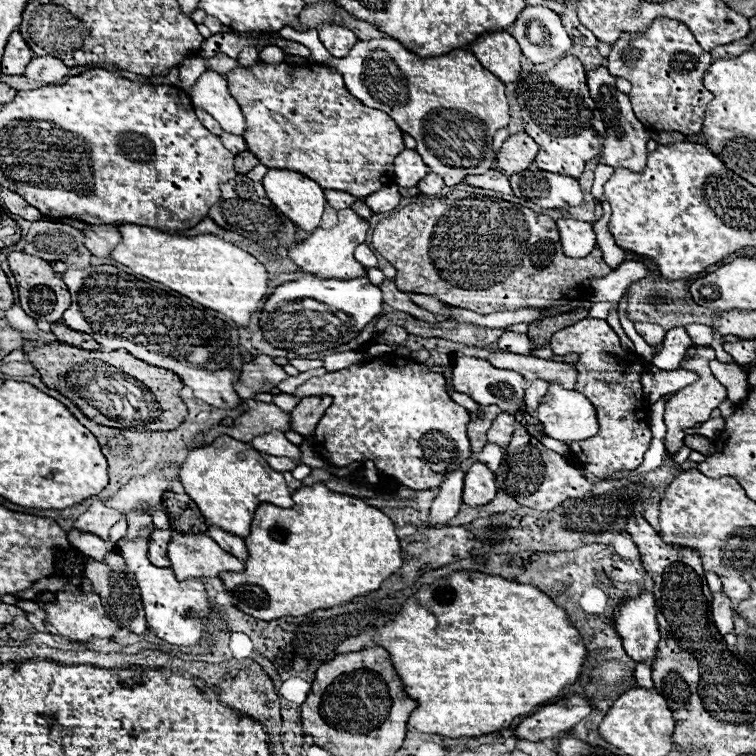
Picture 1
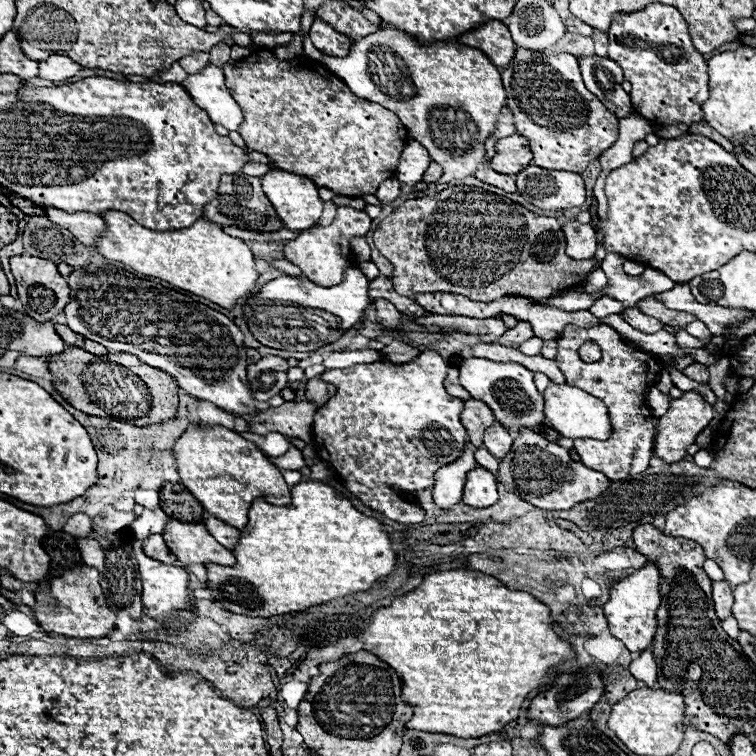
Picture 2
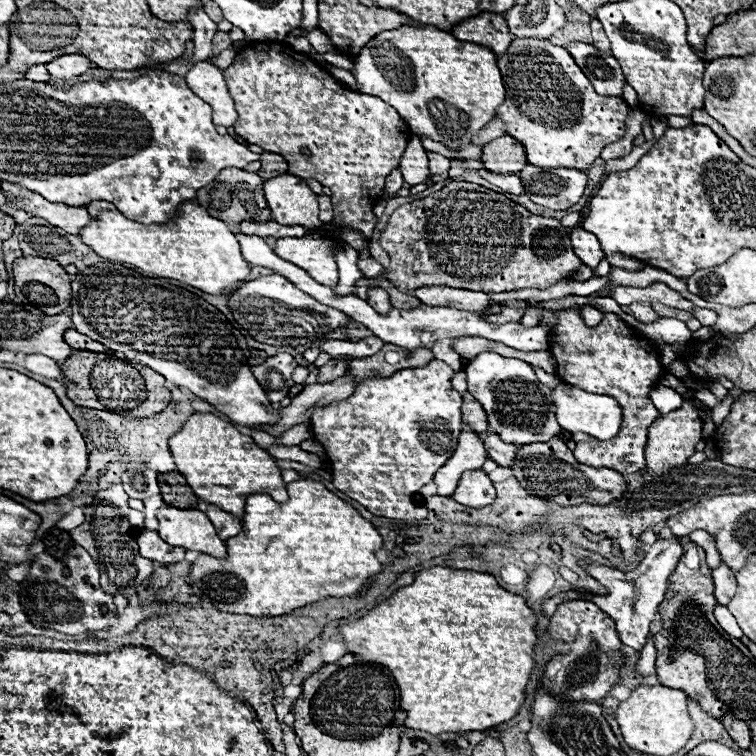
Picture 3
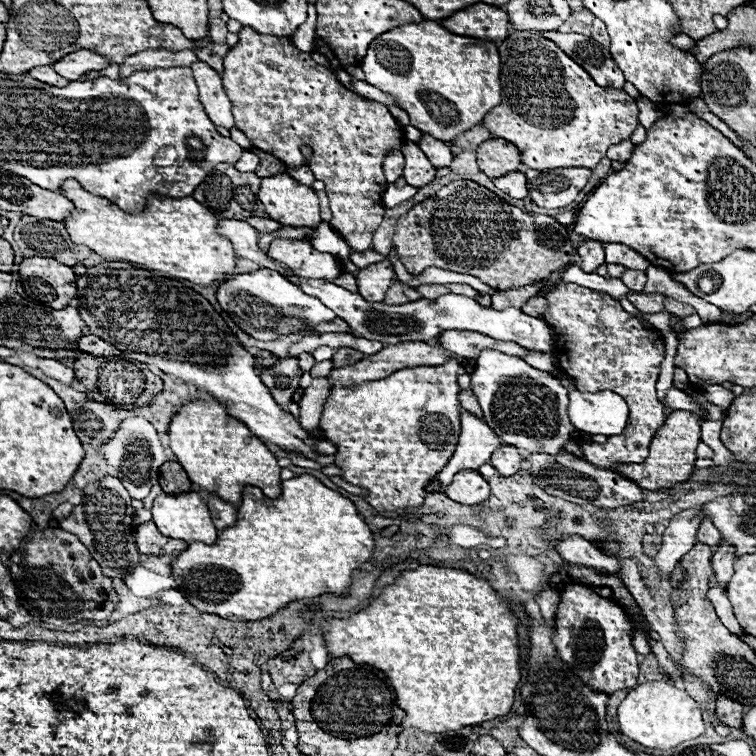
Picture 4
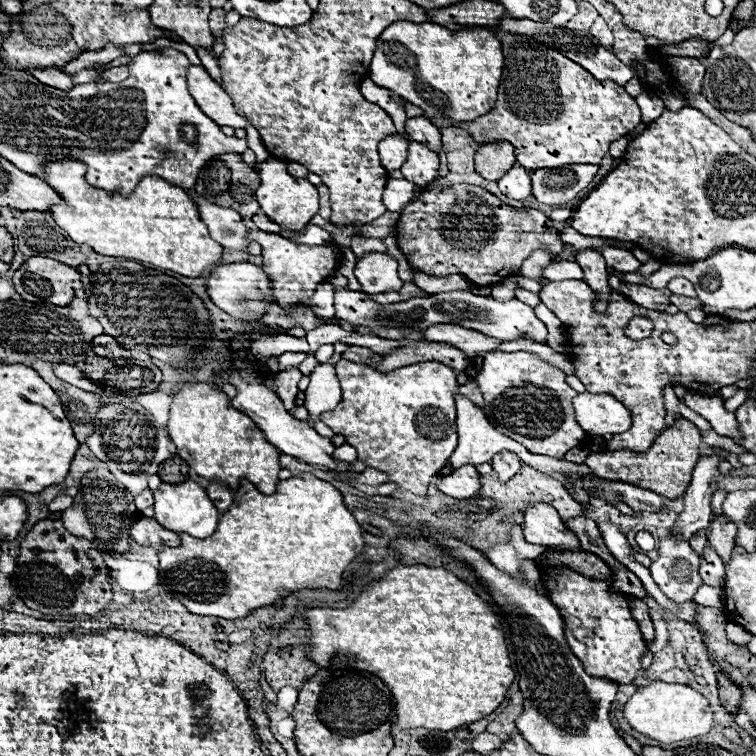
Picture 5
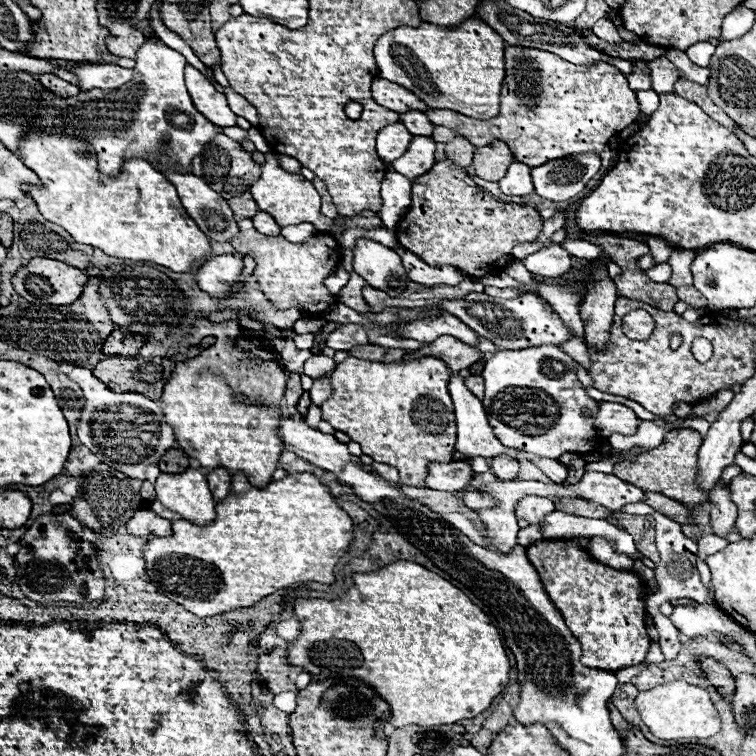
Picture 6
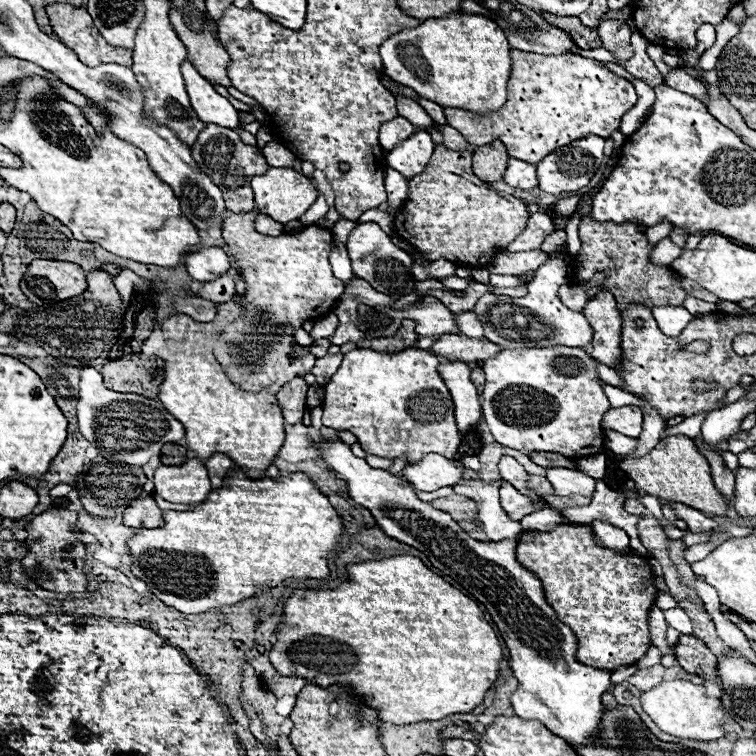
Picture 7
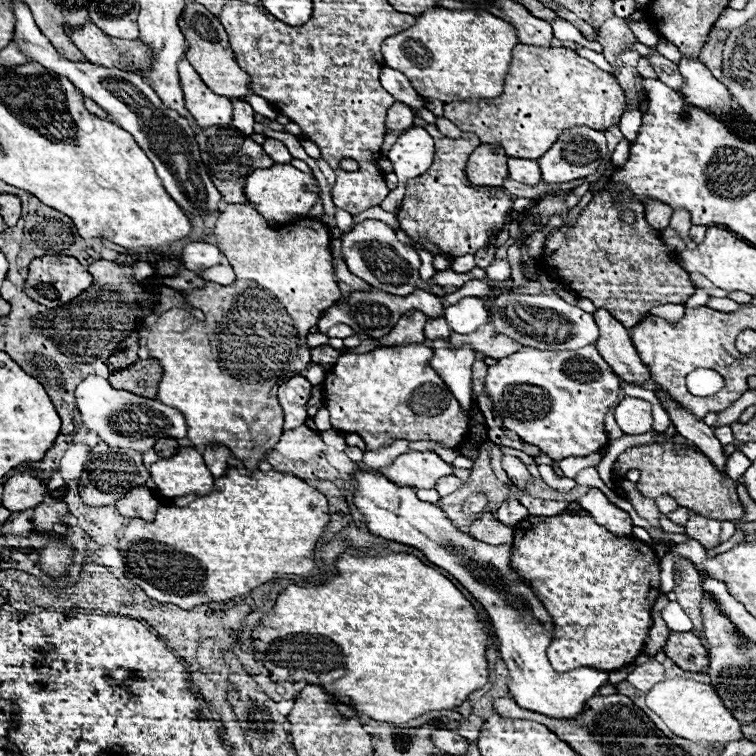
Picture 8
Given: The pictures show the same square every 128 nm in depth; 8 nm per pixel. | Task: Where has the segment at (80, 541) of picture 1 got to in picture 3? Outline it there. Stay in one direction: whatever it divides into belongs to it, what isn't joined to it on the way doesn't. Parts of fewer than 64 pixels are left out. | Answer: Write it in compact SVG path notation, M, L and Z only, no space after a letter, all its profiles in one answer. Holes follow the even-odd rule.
M72 508L64 518L58 520L58 528L60 530L72 530L76 526L80 526L84 522L84 514L82 514L82 508Z

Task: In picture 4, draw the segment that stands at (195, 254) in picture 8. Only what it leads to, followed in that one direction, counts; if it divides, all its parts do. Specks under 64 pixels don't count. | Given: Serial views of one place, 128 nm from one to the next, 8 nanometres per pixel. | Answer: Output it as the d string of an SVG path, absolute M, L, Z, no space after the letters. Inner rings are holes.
M258 268L246 274L230 274L216 292L218 304L222 306L224 312L230 314L230 318L248 334L252 334L258 340L276 340L280 338L278 334L292 334L294 330L302 330L302 324L312 322L330 322L336 318L335 313L326 307L318 298L304 294L302 290L298 290L292 282L288 282L286 278L266 278L266 268Z

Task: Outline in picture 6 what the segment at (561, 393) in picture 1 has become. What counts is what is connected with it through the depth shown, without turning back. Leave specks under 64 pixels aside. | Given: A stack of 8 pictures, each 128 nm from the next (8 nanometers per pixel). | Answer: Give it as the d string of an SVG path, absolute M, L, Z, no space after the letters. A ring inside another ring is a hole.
M602 402L598 414L594 416L594 426L598 428L598 434L606 438L610 434L632 436L636 434L638 424L640 424L640 418L636 416L636 412L616 402Z

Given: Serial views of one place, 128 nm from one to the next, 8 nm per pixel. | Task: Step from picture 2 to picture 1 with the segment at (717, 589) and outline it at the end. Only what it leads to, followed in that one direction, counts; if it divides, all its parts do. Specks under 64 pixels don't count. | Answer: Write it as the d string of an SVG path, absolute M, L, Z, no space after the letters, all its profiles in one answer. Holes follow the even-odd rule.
M716 592L712 600L712 616L722 634L728 634L734 628L734 608L730 598L724 592Z

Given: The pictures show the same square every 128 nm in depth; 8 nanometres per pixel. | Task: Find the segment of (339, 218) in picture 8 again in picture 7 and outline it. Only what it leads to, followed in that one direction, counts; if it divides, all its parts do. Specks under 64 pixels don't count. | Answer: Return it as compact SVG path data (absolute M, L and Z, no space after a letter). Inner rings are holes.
M340 218L340 220L334 224L332 234L334 234L336 240L346 242L346 236L348 236L352 230L354 230L354 222L352 222L352 220L346 220L346 218Z

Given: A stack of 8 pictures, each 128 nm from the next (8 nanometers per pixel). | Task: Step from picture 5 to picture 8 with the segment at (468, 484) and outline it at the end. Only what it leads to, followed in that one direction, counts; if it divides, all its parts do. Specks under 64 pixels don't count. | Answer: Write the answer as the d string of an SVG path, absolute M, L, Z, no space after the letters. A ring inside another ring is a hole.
M408 450L400 454L388 468L378 468L376 472L380 472L398 486L434 488L438 478L452 474L452 466L434 452Z

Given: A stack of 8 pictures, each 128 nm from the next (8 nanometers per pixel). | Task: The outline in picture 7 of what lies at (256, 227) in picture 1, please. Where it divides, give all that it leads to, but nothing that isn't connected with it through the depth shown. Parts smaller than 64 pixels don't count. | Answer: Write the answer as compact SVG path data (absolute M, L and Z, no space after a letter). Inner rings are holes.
M206 124L206 128L196 138L192 152L200 152L200 166L214 180L214 184L218 184L218 188L222 188L224 202L230 212L254 210L254 196L244 194L244 176L258 176L268 170L268 164L256 146L244 144L240 140L240 136L230 128Z

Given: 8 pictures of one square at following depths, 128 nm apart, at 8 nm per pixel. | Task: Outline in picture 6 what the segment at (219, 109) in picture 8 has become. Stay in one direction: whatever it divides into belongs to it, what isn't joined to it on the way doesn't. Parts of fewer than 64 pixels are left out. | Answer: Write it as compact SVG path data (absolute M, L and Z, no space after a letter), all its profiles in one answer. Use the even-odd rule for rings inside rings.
M190 64L184 70L186 74L186 86L188 92L192 96L194 106L198 108L198 112L202 112L202 116L206 116L212 124L220 126L220 128L228 128L236 124L236 114L230 110L228 100L224 94L220 94L210 80L206 80L196 68L192 68Z

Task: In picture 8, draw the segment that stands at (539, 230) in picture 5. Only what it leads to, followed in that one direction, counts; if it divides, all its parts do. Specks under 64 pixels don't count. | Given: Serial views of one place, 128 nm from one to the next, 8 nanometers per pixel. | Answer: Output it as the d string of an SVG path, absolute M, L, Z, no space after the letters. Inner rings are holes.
M426 124L426 130L434 138L436 156L426 174L406 182L406 194L398 210L400 228L410 236L430 238L442 252L454 258L476 254L490 236L490 228L500 230L504 226L504 218L512 210L512 198L500 188L478 188L467 180L465 169L469 156L482 144L476 134L462 132L458 140L450 140L442 136L436 124Z

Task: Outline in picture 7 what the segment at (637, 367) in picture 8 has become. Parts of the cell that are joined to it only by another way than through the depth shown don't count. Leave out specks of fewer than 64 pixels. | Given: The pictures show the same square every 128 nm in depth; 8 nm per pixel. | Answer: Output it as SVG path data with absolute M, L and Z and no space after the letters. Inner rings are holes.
M600 292L594 300L588 300L582 314L594 328L592 356L610 368L620 366L622 360L622 318L610 292Z

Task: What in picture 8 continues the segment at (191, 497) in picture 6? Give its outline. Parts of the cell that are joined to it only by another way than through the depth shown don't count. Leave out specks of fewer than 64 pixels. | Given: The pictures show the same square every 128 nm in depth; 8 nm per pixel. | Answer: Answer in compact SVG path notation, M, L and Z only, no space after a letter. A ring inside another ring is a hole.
M182 446L174 456L154 462L150 474L162 496L170 500L188 492L204 496L214 484L214 476L204 466L202 454L192 446Z

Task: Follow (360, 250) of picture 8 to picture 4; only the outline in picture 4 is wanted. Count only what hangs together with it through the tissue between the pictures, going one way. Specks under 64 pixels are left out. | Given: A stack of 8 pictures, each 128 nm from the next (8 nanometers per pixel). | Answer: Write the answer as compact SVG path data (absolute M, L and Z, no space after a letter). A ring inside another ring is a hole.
M384 260L384 262L370 264L362 270L358 270L356 282L358 282L358 292L366 300L382 302L386 290L396 282L396 274L394 274L392 264L388 260Z

